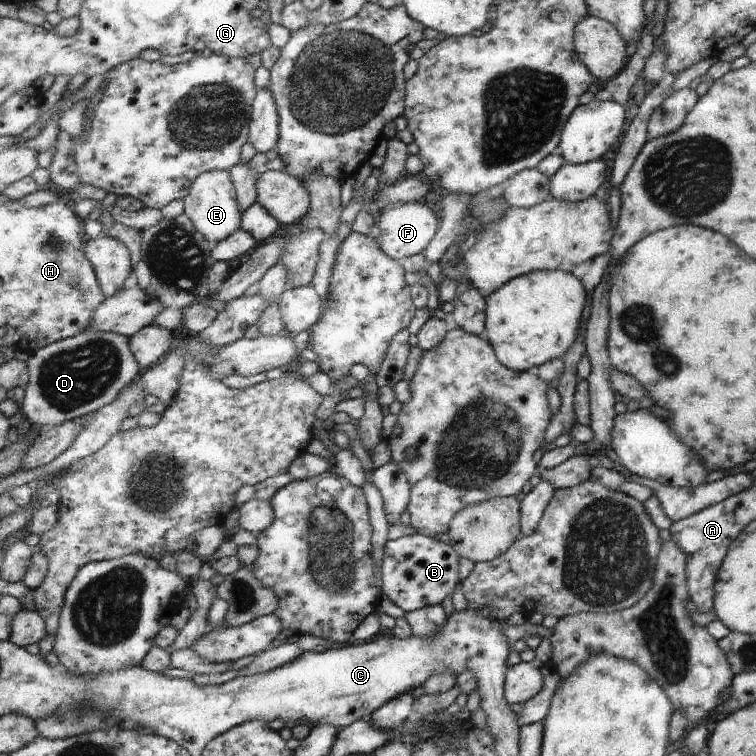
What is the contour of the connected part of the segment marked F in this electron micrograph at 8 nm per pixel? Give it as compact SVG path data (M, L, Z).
M418 202L393 206L393 208L387 208L385 212L377 212L375 216L376 227L372 237L377 240L379 248L385 254L398 261L419 253L423 254L438 233L441 223L441 219L435 216L429 206Z

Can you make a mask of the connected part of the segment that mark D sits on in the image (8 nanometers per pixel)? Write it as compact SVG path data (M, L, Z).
M87 329L73 337L54 342L29 355L26 361L30 370L29 384L21 401L21 414L36 426L54 427L67 420L92 414L97 409L115 402L121 391L135 382L143 369L131 352L130 337L113 331L91 331Z

